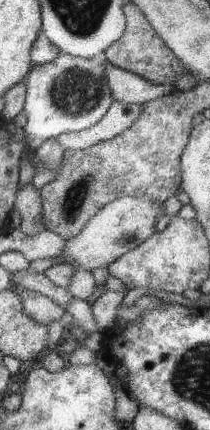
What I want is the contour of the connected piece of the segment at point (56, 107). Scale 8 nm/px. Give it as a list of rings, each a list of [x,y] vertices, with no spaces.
[[[65,53],[52,62],[34,65],[34,70],[26,76],[26,143],[39,147],[48,139],[59,134],[86,130],[94,126],[114,101],[113,91],[106,78],[105,64],[94,59],[80,58]]]

